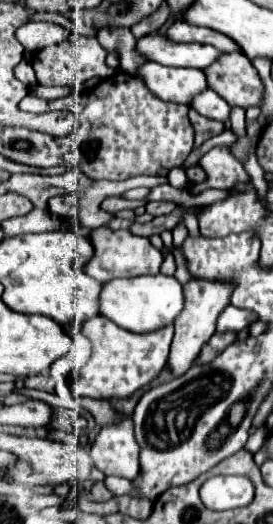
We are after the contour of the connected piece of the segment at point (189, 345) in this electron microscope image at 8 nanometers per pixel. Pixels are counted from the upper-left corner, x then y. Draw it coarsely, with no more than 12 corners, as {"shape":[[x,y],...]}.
{"shape":[[191,279],[167,359],[173,377],[193,367],[229,305],[223,283]]}

